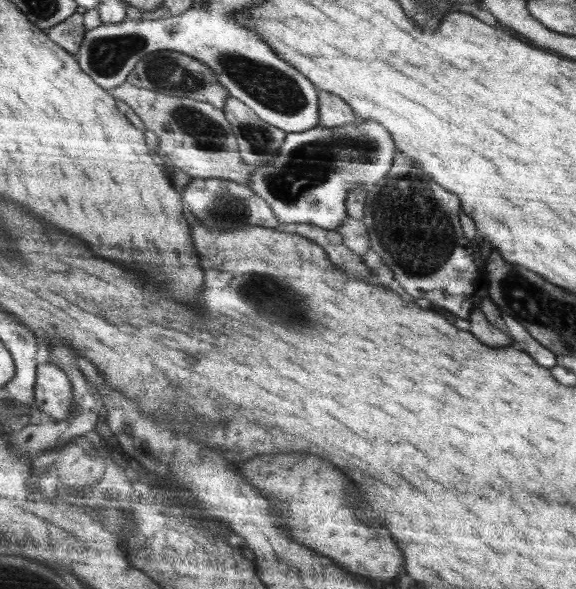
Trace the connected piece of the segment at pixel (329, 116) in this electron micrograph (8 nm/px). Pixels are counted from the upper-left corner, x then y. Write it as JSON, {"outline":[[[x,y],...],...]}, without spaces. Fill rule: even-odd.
{"outline":[[[317,89],[320,119],[318,125],[324,128],[338,128],[347,123],[355,124],[353,109],[334,93]]]}

